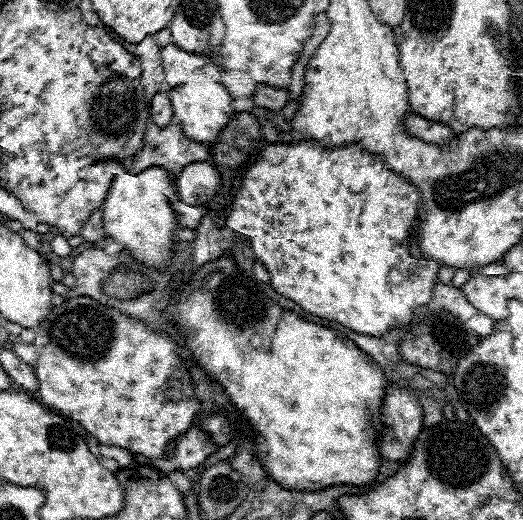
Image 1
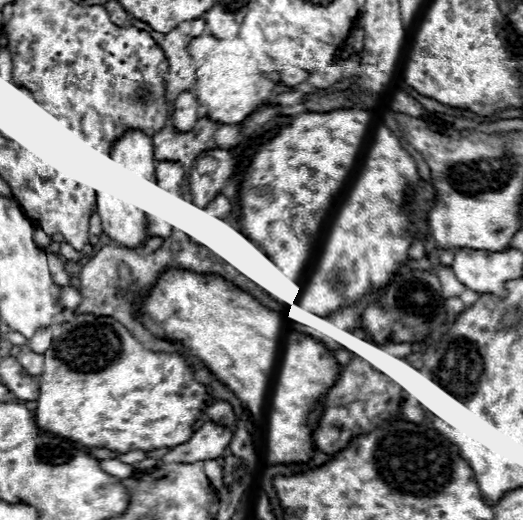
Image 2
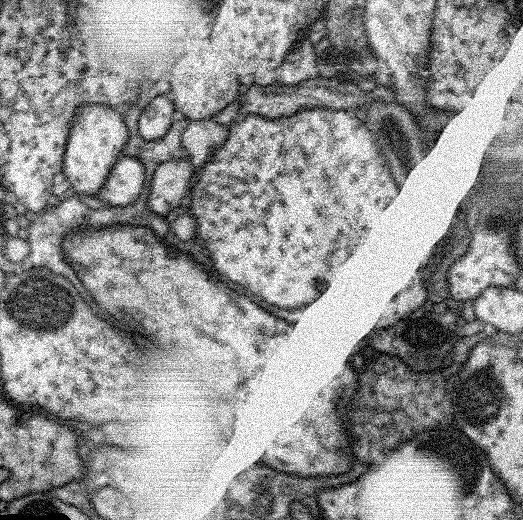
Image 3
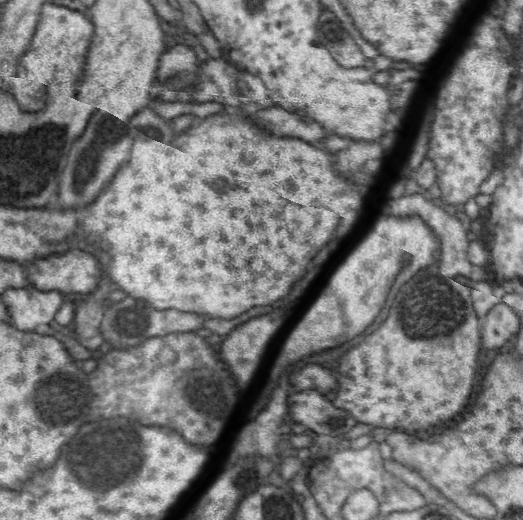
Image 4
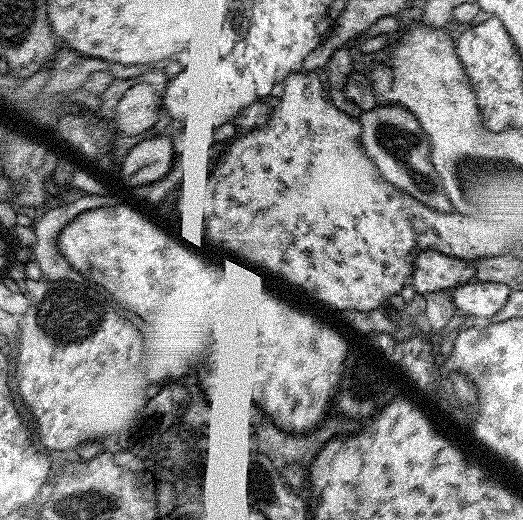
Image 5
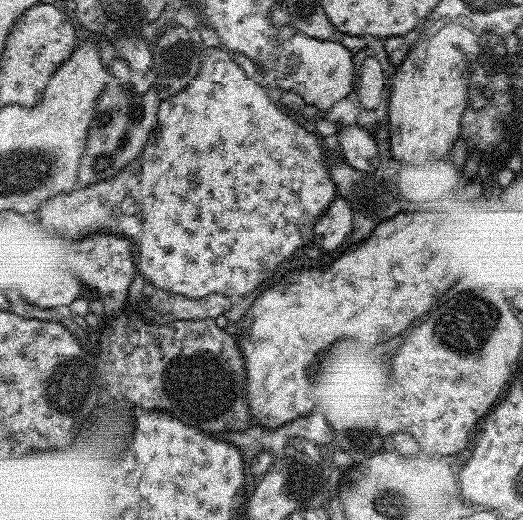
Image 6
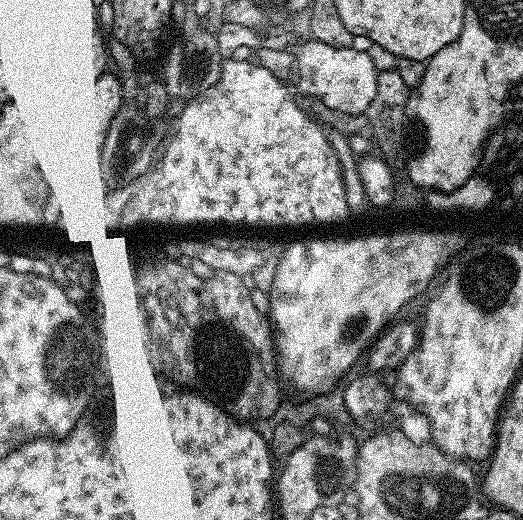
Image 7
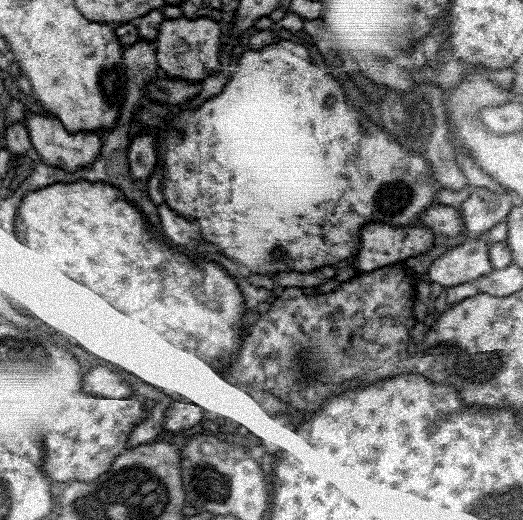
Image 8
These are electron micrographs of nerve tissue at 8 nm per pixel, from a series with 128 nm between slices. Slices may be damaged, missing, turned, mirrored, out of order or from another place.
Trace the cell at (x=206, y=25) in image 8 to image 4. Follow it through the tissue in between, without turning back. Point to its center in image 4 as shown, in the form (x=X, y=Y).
(x=350, y=112)

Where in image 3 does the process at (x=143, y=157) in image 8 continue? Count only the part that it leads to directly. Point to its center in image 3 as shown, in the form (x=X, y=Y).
(x=155, y=121)

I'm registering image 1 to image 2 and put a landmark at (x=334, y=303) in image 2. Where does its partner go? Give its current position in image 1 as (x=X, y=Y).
(x=356, y=317)

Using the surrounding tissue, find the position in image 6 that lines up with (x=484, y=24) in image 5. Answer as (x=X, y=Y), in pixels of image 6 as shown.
(x=52, y=7)

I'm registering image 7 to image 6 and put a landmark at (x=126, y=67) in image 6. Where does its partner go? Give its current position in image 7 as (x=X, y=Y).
(x=150, y=77)

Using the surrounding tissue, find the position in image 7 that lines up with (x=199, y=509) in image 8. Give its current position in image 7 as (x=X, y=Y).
(x=352, y=500)

